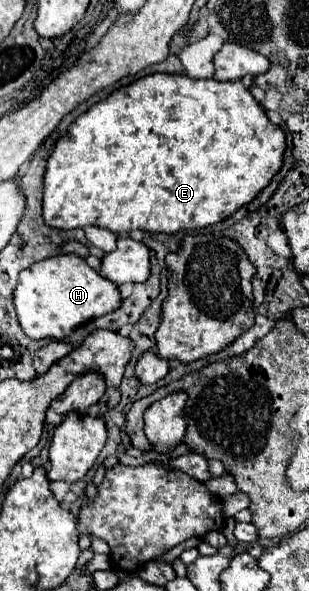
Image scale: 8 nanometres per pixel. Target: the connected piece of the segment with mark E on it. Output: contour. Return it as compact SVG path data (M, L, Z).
M225 43L213 61L215 61L215 79L219 79L219 81L215 81L215 79L191 79L187 75L151 73L151 75L145 75L145 77L113 91L105 101L93 105L87 113L79 115L67 127L65 135L57 141L57 145L47 161L47 171L43 177L43 221L45 221L45 225L57 227L57 229L75 229L75 227L97 225L97 227L105 227L113 233L129 233L133 229L151 231L151 233L177 233L179 229L201 229L201 227L213 225L217 221L223 221L229 215L233 215L239 207L253 201L257 197L257 193L263 187L267 187L271 177L283 165L285 133L279 125L269 121L263 107L253 99L253 95L243 87L243 83L235 81L235 79L241 79L247 73L251 73L251 75L265 73L269 69L269 61L261 53L247 49L239 43Z

